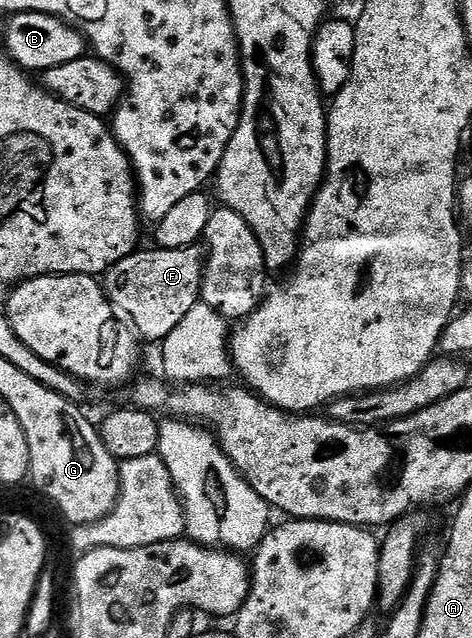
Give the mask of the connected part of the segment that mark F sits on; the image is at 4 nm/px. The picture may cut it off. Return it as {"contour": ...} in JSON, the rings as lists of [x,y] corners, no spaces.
{"contour":[[[191,245],[188,249],[150,248],[140,248],[118,261],[107,270],[101,284],[116,314],[126,318],[130,328],[144,342],[162,343],[169,331],[185,319],[185,314],[200,304],[205,253],[199,245]]]}

